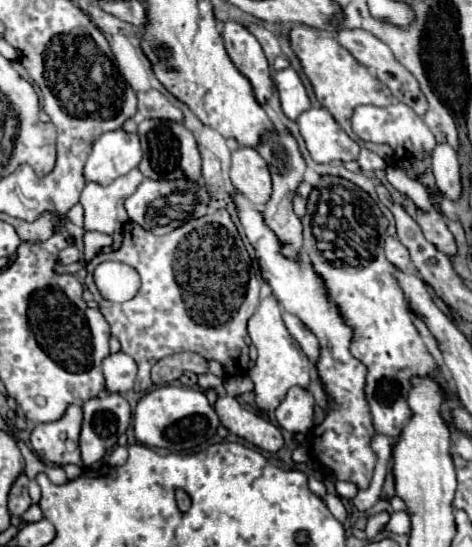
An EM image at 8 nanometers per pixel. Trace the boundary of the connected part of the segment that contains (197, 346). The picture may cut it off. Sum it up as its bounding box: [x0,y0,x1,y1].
[85,209,259,391]

